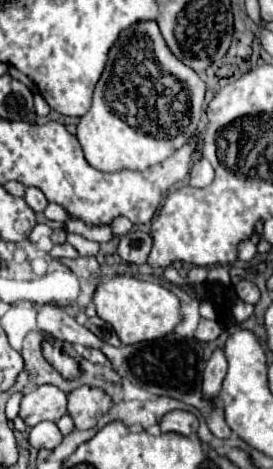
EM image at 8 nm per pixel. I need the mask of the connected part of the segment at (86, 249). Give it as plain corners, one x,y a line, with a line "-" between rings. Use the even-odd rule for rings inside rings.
68,235
68,243
70,245
74,245
74,249
78,249
78,253
82,255
82,257
94,257
96,253
98,253
98,243
94,243
94,241
88,241
88,239
84,239
84,237
80,237
80,235

